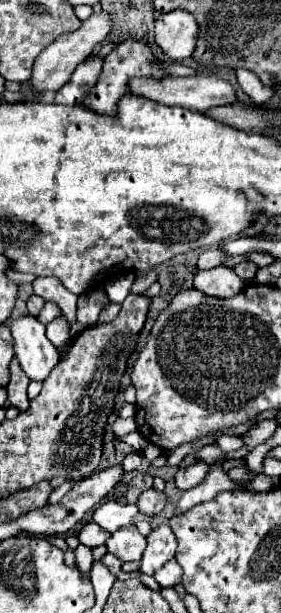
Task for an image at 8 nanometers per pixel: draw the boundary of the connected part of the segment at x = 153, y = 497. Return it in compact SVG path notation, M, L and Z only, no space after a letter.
M151 488L151 490L145 490L145 492L139 496L137 506L139 506L139 512L141 512L141 514L155 516L155 514L159 514L159 512L163 510L165 502L167 502L165 494L163 494L163 492L157 492L157 490Z

